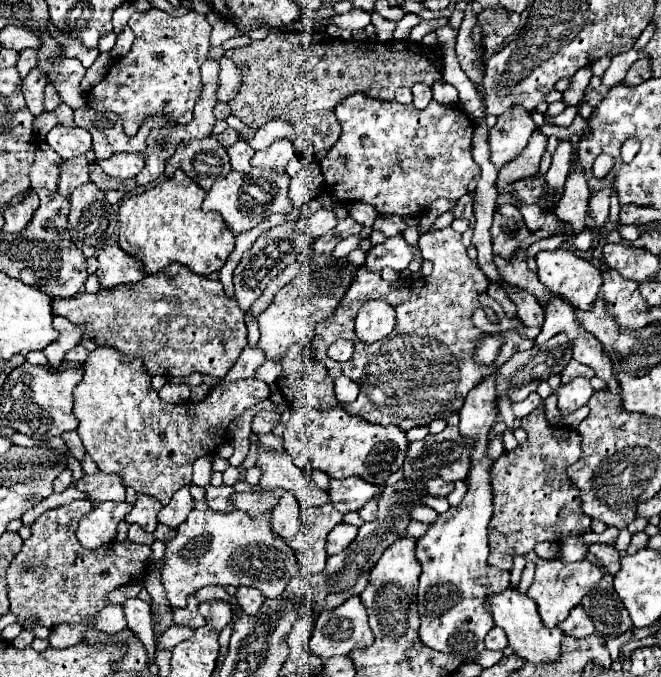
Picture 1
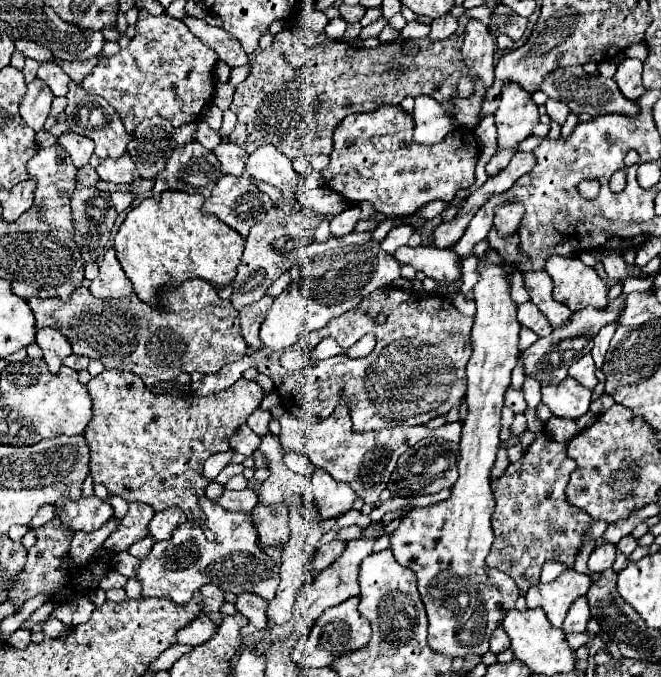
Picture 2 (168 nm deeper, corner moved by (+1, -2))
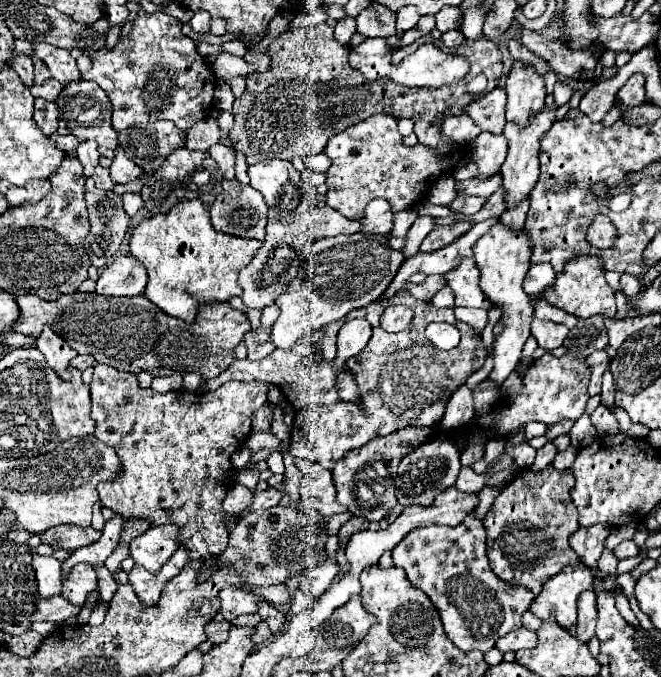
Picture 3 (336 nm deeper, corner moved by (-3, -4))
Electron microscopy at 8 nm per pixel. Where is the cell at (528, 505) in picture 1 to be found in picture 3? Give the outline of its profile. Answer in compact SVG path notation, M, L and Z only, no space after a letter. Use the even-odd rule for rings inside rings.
M549 464L541 472L525 468L503 486L483 518L487 528L487 556L491 570L499 578L523 584L537 594L543 580L559 574L567 566L579 564L579 556L569 546L571 534L579 528L577 512L569 498L573 484L575 478L569 470L555 470Z

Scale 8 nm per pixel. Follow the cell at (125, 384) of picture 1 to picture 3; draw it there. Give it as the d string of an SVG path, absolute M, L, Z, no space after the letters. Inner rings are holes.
M97 364L91 382L95 438L115 448L121 470L115 480L101 482L97 486L103 506L121 514L123 518L145 518L151 524L177 524L181 526L179 544L191 550L191 556L203 558L209 554L221 554L227 546L227 530L223 524L225 512L221 502L227 490L233 486L231 454L241 448L251 432L253 412L267 402L267 382L227 382L215 392L153 392L143 390L137 384L137 374L119 372L117 368Z

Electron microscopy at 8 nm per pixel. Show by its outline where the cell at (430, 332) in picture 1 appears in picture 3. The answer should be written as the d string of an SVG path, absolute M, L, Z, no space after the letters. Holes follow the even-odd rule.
M399 290L393 298L375 300L375 304L349 312L343 320L337 320L335 324L327 324L327 328L303 336L289 350L277 348L273 354L257 362L235 360L231 368L207 380L205 386L209 392L213 392L229 380L241 380L241 382L263 380L269 384L277 384L285 394L285 398L295 408L295 422L291 430L291 454L295 458L313 460L325 468L331 468L331 464L337 458L341 458L345 452L363 446L375 436L391 434L405 426L437 424L445 414L447 402L453 396L453 392L459 386L463 386L465 380L485 364L485 358L487 358L487 350L481 336L469 324L459 322L453 316L451 308L443 308L443 310L435 308L431 302L415 300L409 292ZM389 304L405 304L417 310L417 318L409 324L407 330L397 334L387 334L379 326L379 318ZM351 318L369 320L373 334L369 344L357 356L345 362L345 366L355 374L361 400L341 402L337 398L335 370L331 366L331 360L337 354L337 344L335 344L337 332ZM439 320L453 324L461 332L461 342L453 350L439 350L425 338L423 332L425 326L429 322L439 322ZM317 348L321 348L321 356L323 356L323 364L319 366L313 362L313 354Z

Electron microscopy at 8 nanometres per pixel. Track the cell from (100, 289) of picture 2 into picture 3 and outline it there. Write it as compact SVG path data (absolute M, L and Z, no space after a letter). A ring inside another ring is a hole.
M119 256L113 264L103 268L97 280L97 294L103 296L137 296L147 286L145 268L131 256Z

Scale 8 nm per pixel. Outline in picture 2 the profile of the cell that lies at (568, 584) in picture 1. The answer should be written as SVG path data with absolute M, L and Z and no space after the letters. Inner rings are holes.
M565 570L557 580L549 584L531 586L525 594L527 608L543 608L549 622L555 628L561 628L571 602L583 594L587 594L591 586L591 578L587 574L579 574L575 570Z

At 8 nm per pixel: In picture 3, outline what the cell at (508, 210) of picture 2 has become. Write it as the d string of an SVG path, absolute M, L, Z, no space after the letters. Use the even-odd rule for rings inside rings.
M553 104L553 108L545 108L543 112L539 112L539 116L535 116L535 120L531 120L531 124L527 124L527 128L515 128L515 124L505 124L503 128L503 136L507 138L507 158L501 166L501 178L503 178L503 190L505 190L505 204L507 210L515 208L517 204L521 204L523 200L527 200L527 196L531 194L537 176L539 176L539 138L551 128L553 120L555 120L555 110L557 106Z

